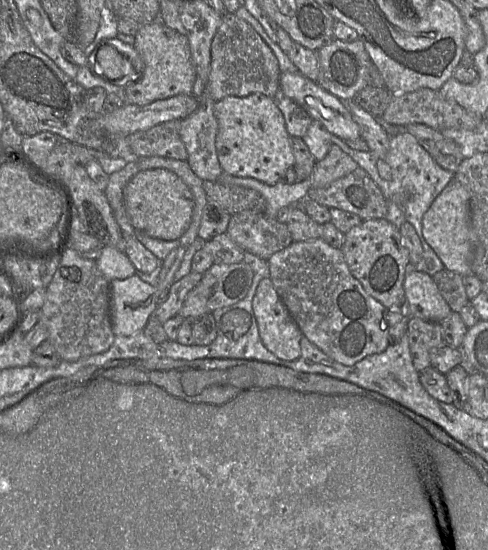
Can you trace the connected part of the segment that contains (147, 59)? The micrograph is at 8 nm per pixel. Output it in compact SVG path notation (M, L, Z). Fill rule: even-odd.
M158 19L140 27L133 46L140 56L143 73L141 76L140 73L133 75L125 87L126 104L148 105L170 97L192 94L198 75L186 36L167 27Z

